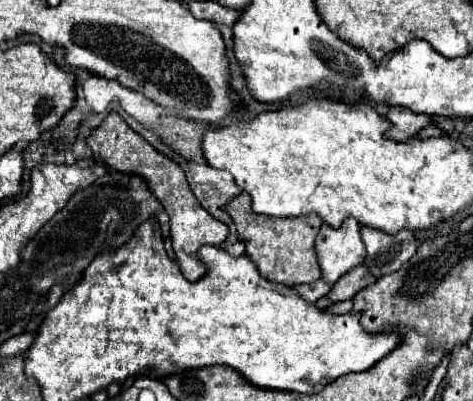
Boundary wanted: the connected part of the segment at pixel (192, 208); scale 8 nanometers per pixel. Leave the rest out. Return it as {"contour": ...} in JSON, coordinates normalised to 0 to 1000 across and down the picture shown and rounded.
{"contour":[[[233,279],[228,294],[216,304],[216,314],[207,324],[199,324],[182,354],[195,369],[199,389],[207,389],[220,409],[228,409],[233,419],[262,429],[262,434],[288,434],[309,454],[313,474],[338,499],[338,509],[347,514],[347,524],[359,544],[359,594],[364,594],[364,613],[372,628],[372,648],[385,668],[385,683],[402,703],[414,703],[419,693],[427,693],[436,683],[436,663],[419,643],[419,618],[431,608],[465,613],[482,589],[482,564],[474,554],[448,544],[419,509],[414,489],[406,484],[406,474],[393,454],[389,424],[368,399],[334,384],[300,339],[292,339],[254,294],[249,279]]]}

